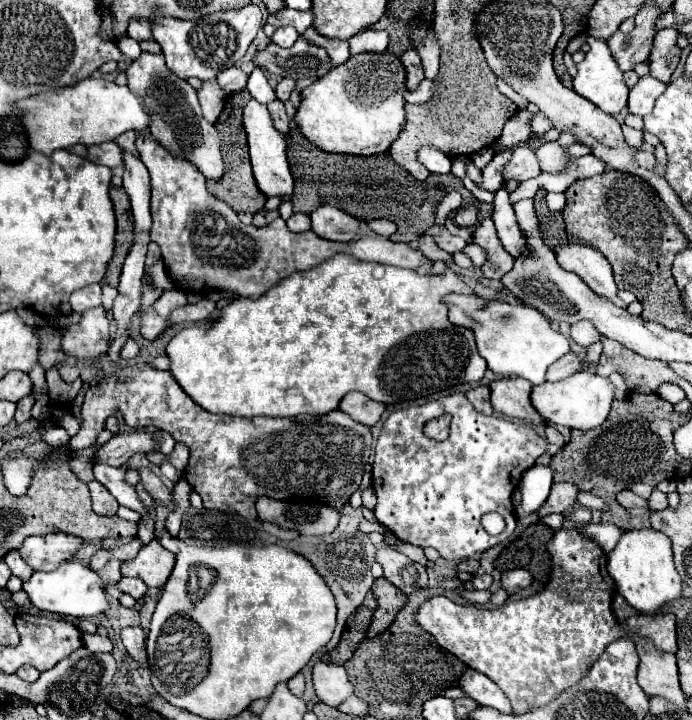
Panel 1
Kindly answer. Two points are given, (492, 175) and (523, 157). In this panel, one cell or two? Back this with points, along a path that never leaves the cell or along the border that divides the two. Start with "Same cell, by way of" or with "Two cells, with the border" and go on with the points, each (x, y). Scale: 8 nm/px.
Two cells, with the border (505, 181), (503, 177), (504, 168), (506, 167), (506, 164), (512, 159), (514, 148)

